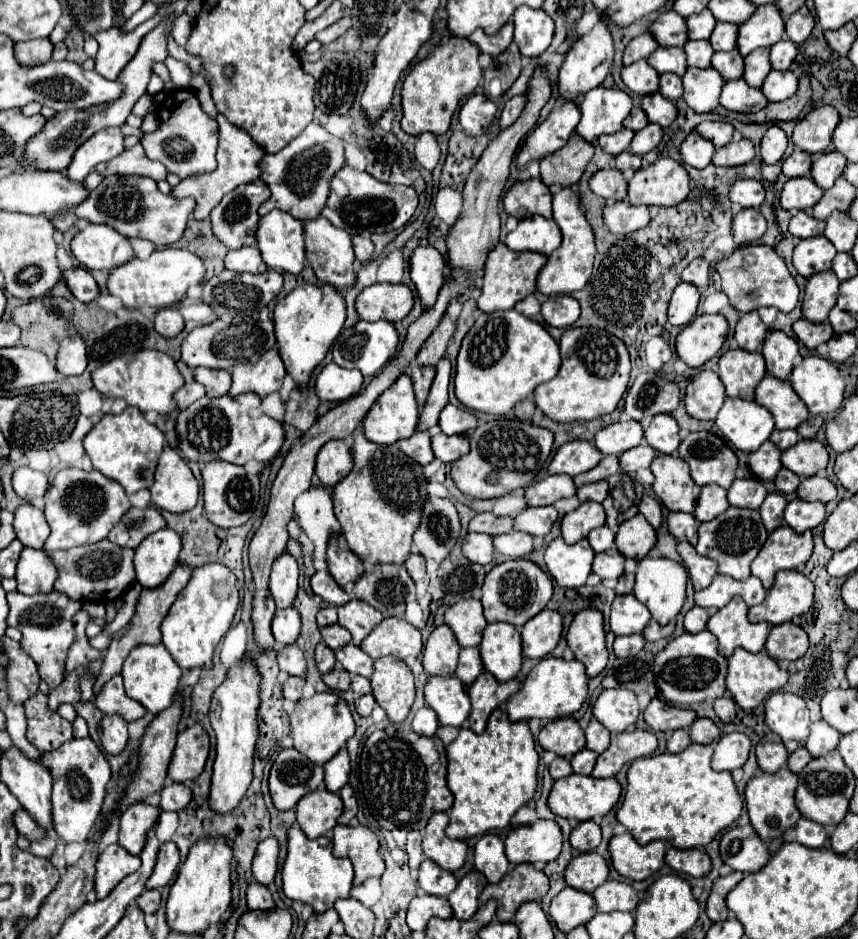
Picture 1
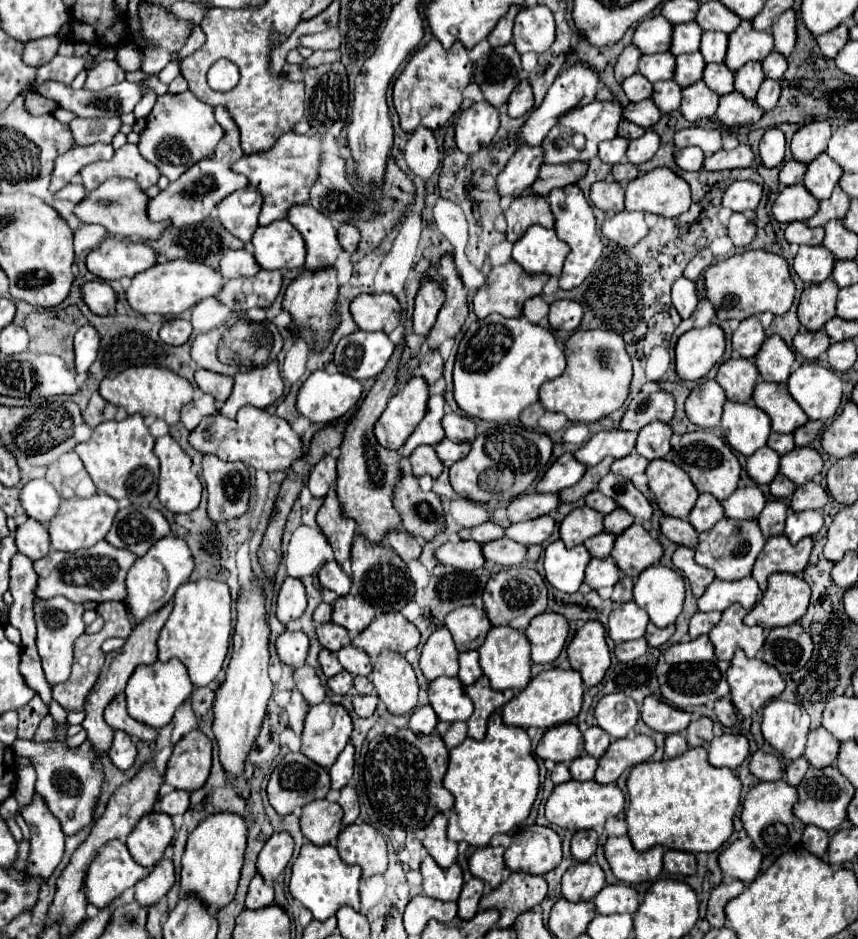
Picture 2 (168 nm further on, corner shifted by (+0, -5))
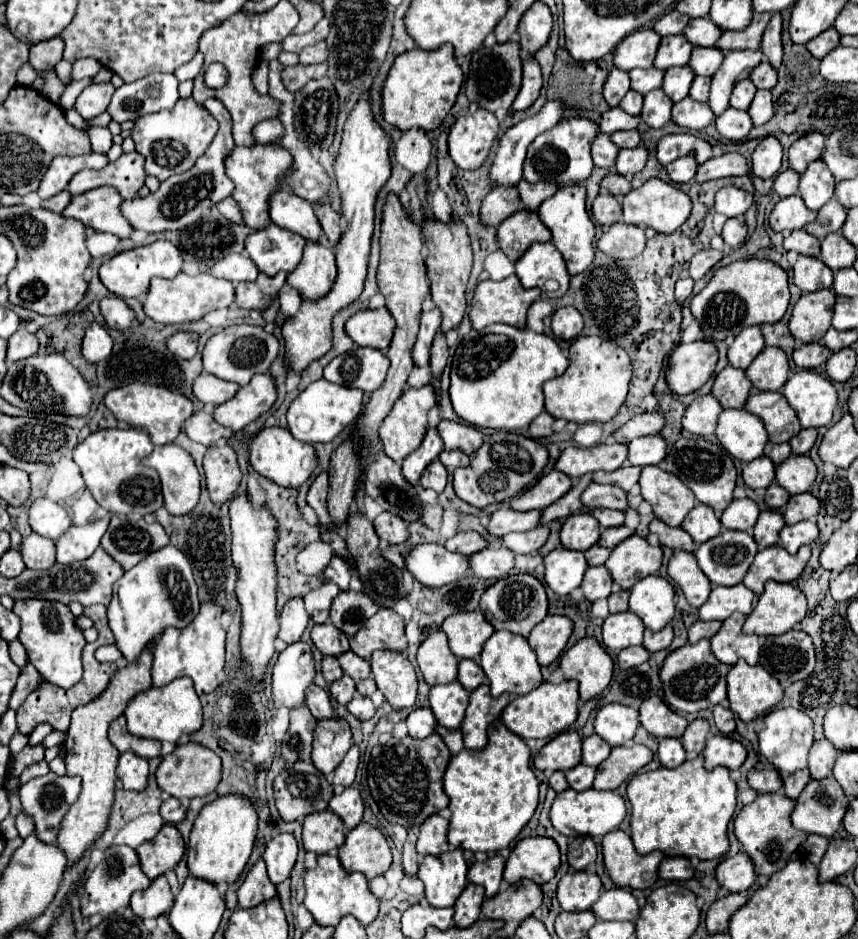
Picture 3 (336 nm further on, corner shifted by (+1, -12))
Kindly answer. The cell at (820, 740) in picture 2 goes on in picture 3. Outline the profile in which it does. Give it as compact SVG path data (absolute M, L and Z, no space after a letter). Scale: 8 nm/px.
M823 738L819 742L813 742L811 752L809 752L811 778L821 780L821 778L829 776L833 770L833 764L835 764L835 756L837 756L837 750L829 740Z

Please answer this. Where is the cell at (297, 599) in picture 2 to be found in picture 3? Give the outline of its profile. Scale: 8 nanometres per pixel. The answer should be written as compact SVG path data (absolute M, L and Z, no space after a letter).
M291 598L281 614L279 614L279 624L281 624L281 630L279 630L279 638L285 642L285 644L293 644L301 638L305 626L309 622L309 614L303 606L303 598Z

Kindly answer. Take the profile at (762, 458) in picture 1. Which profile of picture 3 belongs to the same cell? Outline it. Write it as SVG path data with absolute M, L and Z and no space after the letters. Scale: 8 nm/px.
M755 458L743 468L743 480L751 490L765 490L775 480L775 464L767 458Z

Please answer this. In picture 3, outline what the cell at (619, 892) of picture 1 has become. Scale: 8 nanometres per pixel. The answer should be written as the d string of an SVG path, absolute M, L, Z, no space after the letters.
M613 888L601 892L599 900L593 904L593 914L599 920L629 920L637 922L639 904L633 894L623 888Z

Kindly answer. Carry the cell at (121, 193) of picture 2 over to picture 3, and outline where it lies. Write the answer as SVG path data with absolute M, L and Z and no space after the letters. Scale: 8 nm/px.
M101 186L81 196L75 196L71 204L63 210L63 216L75 218L97 232L109 232L123 240L129 238L133 230L127 224L127 218L121 216L119 204L123 204L123 198L119 196L117 188Z

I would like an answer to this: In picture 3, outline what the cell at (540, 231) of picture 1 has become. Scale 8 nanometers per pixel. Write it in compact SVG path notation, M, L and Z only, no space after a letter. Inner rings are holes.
M553 242L531 244L531 248L515 262L515 274L519 276L523 288L541 288L549 298L559 298L569 286L569 274L563 256L553 246ZM547 282L557 282L557 290L547 290Z

